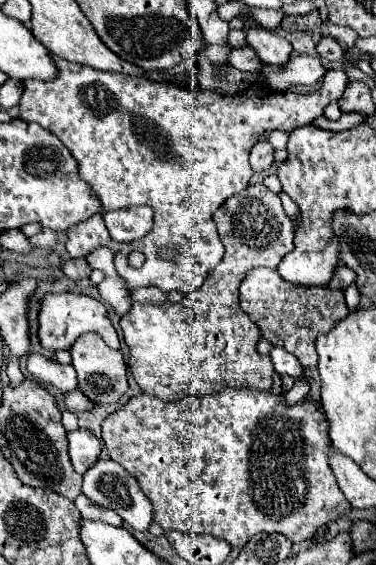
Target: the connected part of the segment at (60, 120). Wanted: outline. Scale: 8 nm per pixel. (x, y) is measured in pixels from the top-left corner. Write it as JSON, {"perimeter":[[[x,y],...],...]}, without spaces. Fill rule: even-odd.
{"perimeter":[[[52,54],[50,58],[54,60],[54,64],[58,64],[58,76],[54,76],[54,80],[22,82],[24,92],[18,102],[20,118],[26,122],[36,122],[44,130],[60,138],[60,142],[70,150],[70,154],[78,162],[78,176],[90,186],[90,190],[102,202],[102,212],[90,216],[86,222],[78,222],[68,228],[68,240],[66,240],[68,254],[72,258],[84,258],[84,254],[74,254],[74,252],[86,252],[88,256],[98,246],[112,248],[116,272],[130,290],[152,284],[162,288],[164,292],[172,292],[172,290],[180,290],[184,294],[196,292],[204,284],[208,272],[224,256],[224,246],[218,238],[216,224],[212,222],[212,214],[226,202],[226,198],[242,192],[248,186],[250,176],[254,174],[248,162],[248,152],[252,144],[258,142],[258,138],[266,130],[290,132],[290,128],[312,124],[316,118],[322,116],[322,110],[328,104],[338,102],[338,98],[346,90],[346,84],[350,82],[344,70],[328,70],[322,88],[312,94],[276,92],[276,90],[254,86],[242,96],[222,98],[222,96],[214,96],[214,92],[200,92],[198,86],[180,88],[168,82],[142,80],[118,72],[102,72],[102,70],[86,68]],[[142,204],[154,210],[152,232],[142,240],[134,240],[126,244],[112,240],[104,226],[104,214],[110,210],[142,206]],[[170,244],[180,250],[180,256],[176,262],[166,262],[166,260],[162,262],[158,258],[158,250]],[[134,250],[146,254],[146,262],[142,268],[130,268],[128,264],[128,254]]]}

